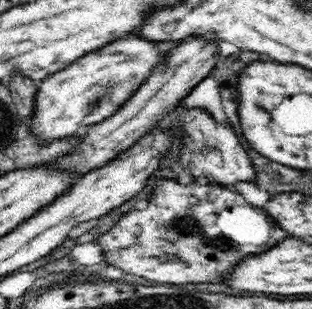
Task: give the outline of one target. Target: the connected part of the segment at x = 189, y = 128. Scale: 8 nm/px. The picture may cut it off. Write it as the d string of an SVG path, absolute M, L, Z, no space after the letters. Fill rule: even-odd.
M186 107L180 113L178 120L181 133L183 133L179 161L187 174L191 174L195 180L230 188L240 181L255 181L253 163L251 163L247 151L241 147L241 143L239 143L231 126L217 122L211 113L201 107Z

